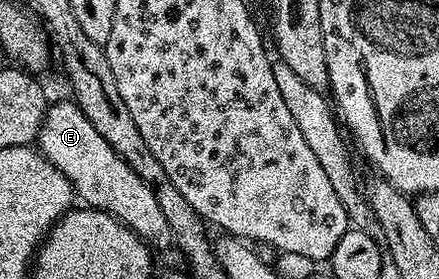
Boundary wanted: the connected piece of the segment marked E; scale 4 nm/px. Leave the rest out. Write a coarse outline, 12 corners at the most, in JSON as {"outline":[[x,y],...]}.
{"outline":[[74,100],[36,143],[83,204],[155,250],[175,244],[153,188]]}

